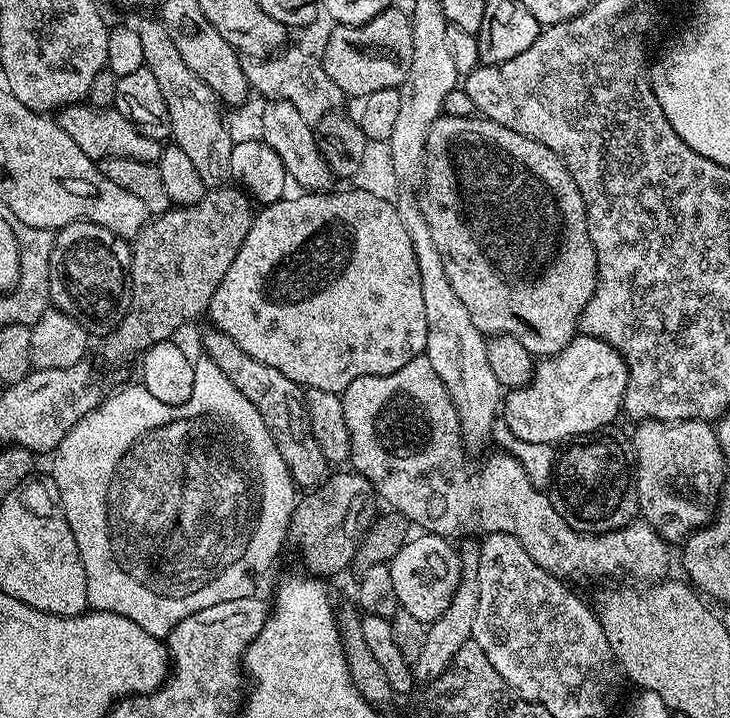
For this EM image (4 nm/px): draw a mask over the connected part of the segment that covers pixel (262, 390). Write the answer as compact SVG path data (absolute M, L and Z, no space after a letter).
M214 326L209 327L209 332L204 336L204 348L208 351L207 359L212 360L214 366L218 366L218 370L222 370L222 374L226 374L226 378L230 378L230 382L234 382L234 386L238 386L238 390L242 390L244 397L248 401L254 402L254 410L258 410L258 414L262 414L262 418L266 422L266 430L270 430L270 438L274 438L274 442L278 446L278 454L282 454L282 462L286 462L297 489L315 490L319 488L330 475L330 465L326 462L322 450L318 450L318 442L314 442L314 434L310 430L310 418L304 405L304 392L301 385L286 378L286 374L282 374L282 370L274 370L274 366L266 366L266 362L258 362L258 358L250 358L250 354L242 351L234 342L234 338L222 334Z

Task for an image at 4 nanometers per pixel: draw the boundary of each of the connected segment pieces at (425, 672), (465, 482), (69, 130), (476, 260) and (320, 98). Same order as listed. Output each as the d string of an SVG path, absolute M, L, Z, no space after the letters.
M475 539L466 541L462 546L459 545L460 581L458 590L454 590L454 598L450 598L450 606L446 606L444 613L428 625L422 654L418 654L418 662L411 665L413 677L417 681L431 682L438 679L446 670L446 666L450 666L450 662L454 662L454 654L458 654L458 650L462 650L464 643L472 639L474 614L477 613L478 607L479 550L480 545Z
M427 355L414 358L410 362L406 362L406 366L402 366L402 370L394 370L394 374L386 374L385 376L367 376L366 378L358 378L354 382L350 382L350 386L346 386L346 390L342 394L342 410L346 410L346 427L350 430L350 464L355 471L362 473L365 478L372 484L372 491L377 497L381 496L385 500L387 507L393 512L400 512L413 525L416 524L417 529L423 530L425 533L434 536L443 536L445 538L453 538L459 532L464 532L468 528L468 523L475 518L480 523L481 533L505 532L510 534L515 540L525 547L527 554L550 575L559 578L568 578L573 572L574 575L580 576L585 572L588 576L633 576L636 582L656 582L665 575L664 572L668 568L668 548L669 545L655 532L649 524L643 522L633 522L624 528L619 528L613 532L603 534L585 534L576 532L571 528L564 519L558 514L558 510L554 510L554 506L550 502L547 491L541 490L537 485L530 482L530 478L522 466L514 459L510 453L503 450L496 450L496 453L488 460L485 468L478 470L472 468L469 453L464 446L464 439L460 433L460 422L458 420L458 410L454 410L454 402L450 402L450 394L446 394L446 386L442 386L442 378L438 378L438 373L434 371L434 366L430 366Z
M87 102L68 104L55 113L54 119L74 143L78 150L97 162L106 158L134 158L134 162L150 162L155 164L159 160L165 145L154 138L146 138L134 122L130 122L115 106L110 108L93 108Z
M441 114L426 134L424 168L426 176L428 172L428 185L425 186L424 193L419 193L418 203L426 218L426 226L430 226L430 238L434 238L434 246L438 246L442 266L446 266L446 278L450 278L454 294L462 298L462 306L470 310L474 326L478 326L478 330L488 336L509 336L522 342L522 346L526 346L526 350L530 350L534 358L553 356L562 351L578 335L580 315L582 310L586 310L586 302L590 302L596 289L596 251L594 242L590 242L586 206L562 158L558 158L558 154L554 154L550 146L509 128L506 124L487 120L485 116L473 114L468 117L454 117Z
M285 47L283 50L249 63L246 68L248 87L253 93L261 92L264 98L285 100L295 106L306 122L315 126L326 114L337 111L346 100L344 92L334 86L323 63L300 48Z

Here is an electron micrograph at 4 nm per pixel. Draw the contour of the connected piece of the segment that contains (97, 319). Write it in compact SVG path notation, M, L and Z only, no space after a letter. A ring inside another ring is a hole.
M85 220L67 224L65 228L55 233L55 238L54 250L50 254L50 294L48 298L51 307L56 308L62 314L70 314L70 318L74 318L74 322L81 324L93 337L107 336L115 330L118 322L122 322L128 309L132 266L132 250L129 241L94 222Z

